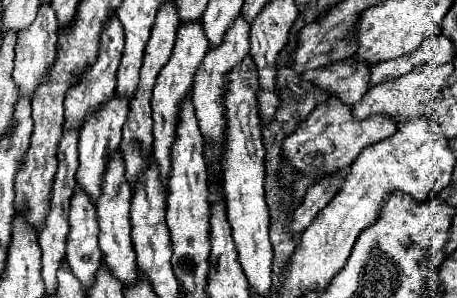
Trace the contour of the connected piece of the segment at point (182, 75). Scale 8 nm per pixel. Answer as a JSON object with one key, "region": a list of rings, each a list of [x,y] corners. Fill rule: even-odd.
{"region":[[[202,19],[182,23],[176,31],[176,41],[172,49],[172,57],[160,71],[154,93],[152,93],[152,121],[154,121],[154,157],[160,165],[162,183],[166,185],[168,173],[170,173],[170,147],[176,133],[176,109],[180,109],[180,101],[184,99],[184,93],[190,93],[192,89],[192,77],[196,73],[196,65],[200,65],[204,53],[208,51],[208,39],[202,29]]]}

